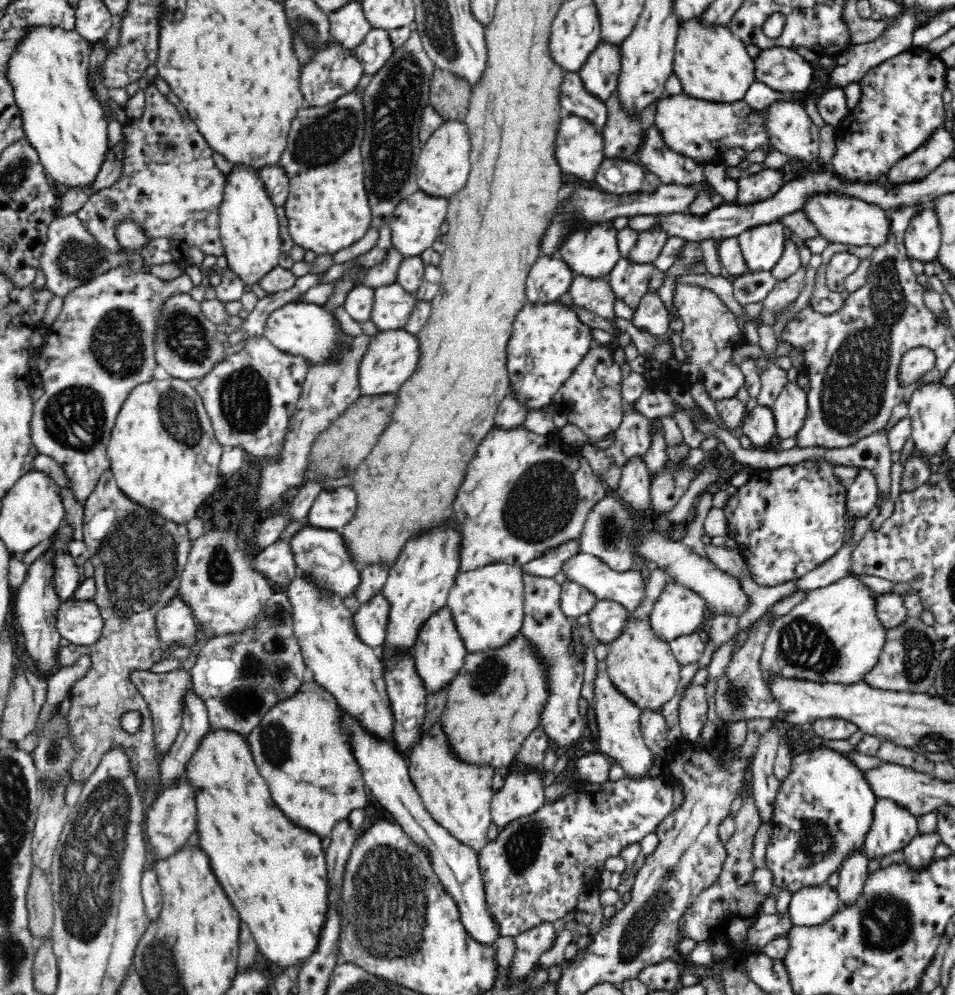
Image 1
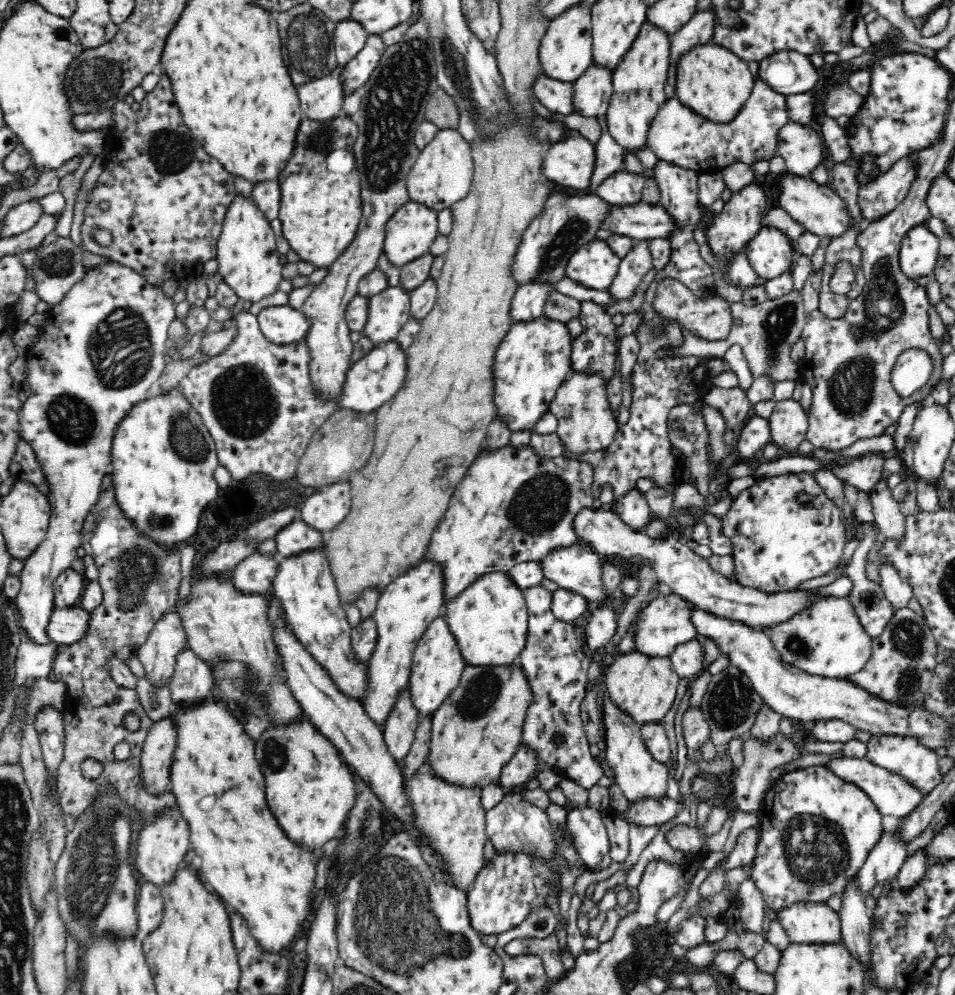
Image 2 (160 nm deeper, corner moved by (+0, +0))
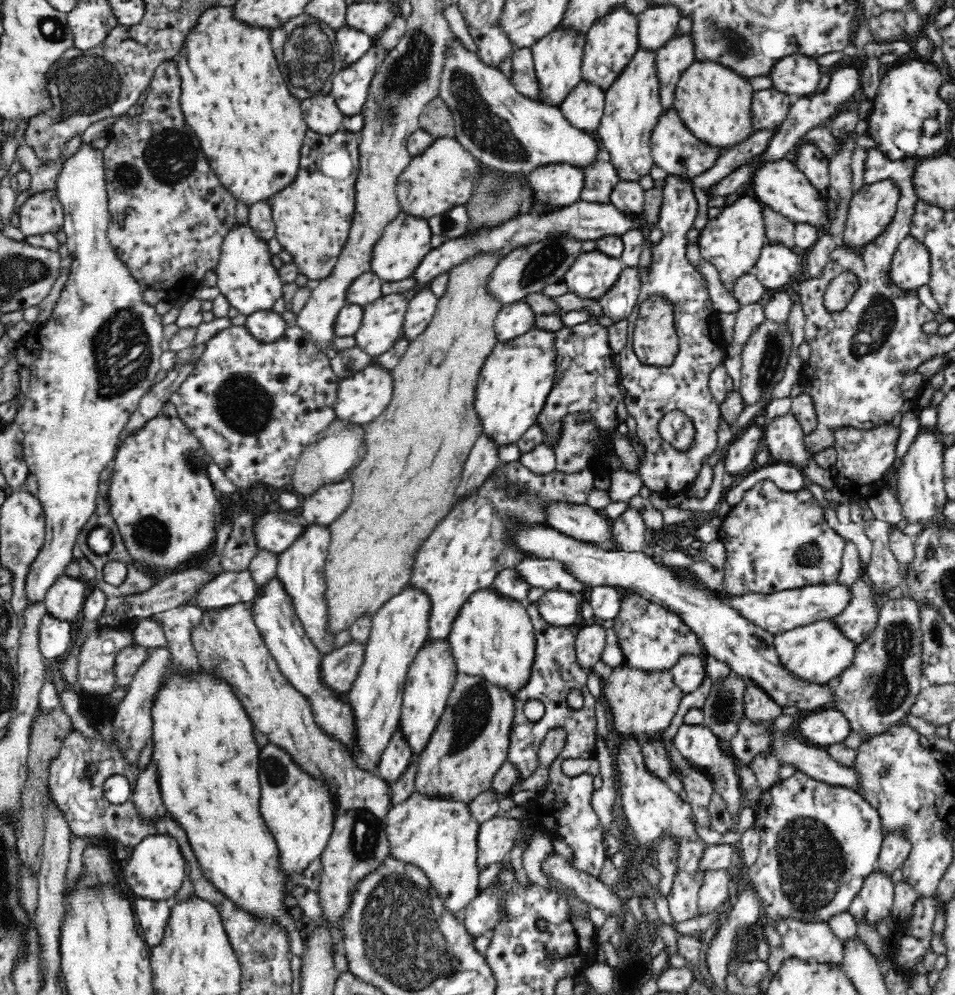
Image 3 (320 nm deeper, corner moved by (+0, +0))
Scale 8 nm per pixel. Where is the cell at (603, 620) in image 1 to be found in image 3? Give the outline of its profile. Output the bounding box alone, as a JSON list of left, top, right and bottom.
[576,621,606,670]

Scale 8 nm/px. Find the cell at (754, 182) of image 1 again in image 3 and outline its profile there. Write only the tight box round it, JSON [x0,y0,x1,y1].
[697,195,767,291]

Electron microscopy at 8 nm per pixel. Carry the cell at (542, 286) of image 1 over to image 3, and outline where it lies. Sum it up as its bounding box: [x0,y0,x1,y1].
[496,300,537,341]

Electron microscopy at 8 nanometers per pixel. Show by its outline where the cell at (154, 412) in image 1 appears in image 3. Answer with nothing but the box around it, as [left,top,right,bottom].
[108,413,220,573]

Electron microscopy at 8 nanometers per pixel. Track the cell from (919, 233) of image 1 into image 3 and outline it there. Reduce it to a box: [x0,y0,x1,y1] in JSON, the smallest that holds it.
[890,236,931,289]

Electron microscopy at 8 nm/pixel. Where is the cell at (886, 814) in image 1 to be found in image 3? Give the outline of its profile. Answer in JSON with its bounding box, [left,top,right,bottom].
[848,867,894,929]

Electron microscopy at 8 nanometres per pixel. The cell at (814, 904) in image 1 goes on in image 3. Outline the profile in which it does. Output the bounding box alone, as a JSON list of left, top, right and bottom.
[776,916,843,963]

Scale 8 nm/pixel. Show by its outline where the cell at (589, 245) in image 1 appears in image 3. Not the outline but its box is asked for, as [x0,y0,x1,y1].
[564,249,624,299]

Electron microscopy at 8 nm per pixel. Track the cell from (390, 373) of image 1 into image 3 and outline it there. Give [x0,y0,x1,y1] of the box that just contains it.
[335,358,394,425]

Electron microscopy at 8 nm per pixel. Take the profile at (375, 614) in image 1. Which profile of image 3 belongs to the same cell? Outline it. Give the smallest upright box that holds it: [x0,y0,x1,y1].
[322,642,366,694]

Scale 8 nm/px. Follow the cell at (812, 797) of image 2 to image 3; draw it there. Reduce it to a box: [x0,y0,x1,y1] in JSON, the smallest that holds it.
[747,769,885,922]

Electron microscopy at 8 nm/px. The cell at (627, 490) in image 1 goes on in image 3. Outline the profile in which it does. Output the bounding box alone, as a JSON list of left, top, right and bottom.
[612,505,649,552]

